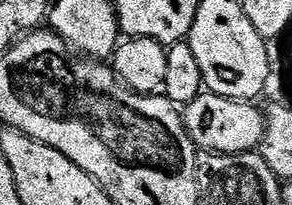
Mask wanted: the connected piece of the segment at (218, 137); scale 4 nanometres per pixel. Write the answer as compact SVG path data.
M202 93L193 103L187 104L183 108L184 128L188 131L188 136L197 148L204 153L215 153L218 155L243 155L252 153L259 148L264 140L264 129L266 126L266 115L263 110L256 108L257 104L243 99L227 99L221 95Z

